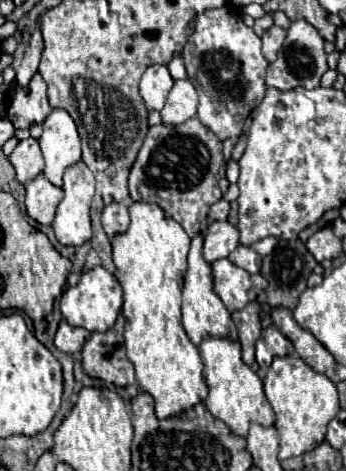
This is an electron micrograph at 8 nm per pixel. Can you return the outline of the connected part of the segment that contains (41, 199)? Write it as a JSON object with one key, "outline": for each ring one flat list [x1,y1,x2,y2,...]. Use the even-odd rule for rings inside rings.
{"outline":[[42,174,26,184,28,216,44,226,50,226,54,222,54,214,60,200,62,200,62,188,52,186]]}

